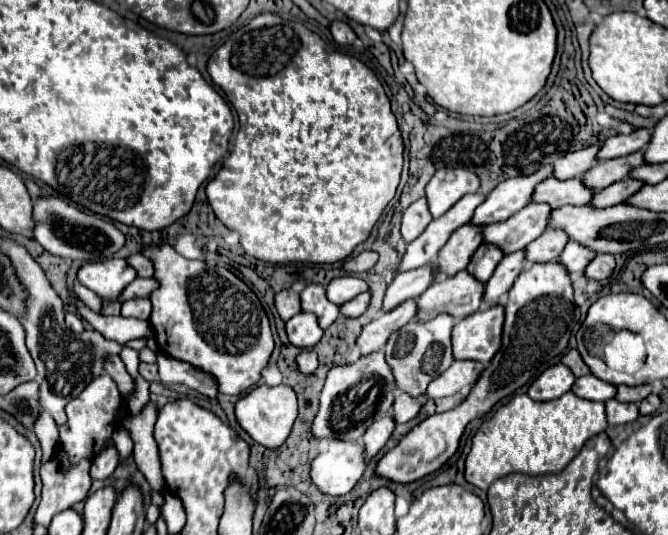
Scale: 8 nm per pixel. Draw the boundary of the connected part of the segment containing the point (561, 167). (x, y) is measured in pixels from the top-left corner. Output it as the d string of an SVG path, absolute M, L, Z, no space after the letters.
M597 145L563 155L561 159L557 159L553 163L553 177L555 179L575 179L575 177L581 177L591 167L591 163L595 161L595 155L597 155Z

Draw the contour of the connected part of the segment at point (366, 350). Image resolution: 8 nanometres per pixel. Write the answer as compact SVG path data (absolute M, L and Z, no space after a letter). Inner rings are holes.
M411 299L389 313L381 313L377 319L373 319L373 323L365 325L363 333L357 339L357 347L361 349L361 355L365 357L383 349L389 335L393 331L399 331L403 325L407 325L415 317L415 313L417 313L417 303Z

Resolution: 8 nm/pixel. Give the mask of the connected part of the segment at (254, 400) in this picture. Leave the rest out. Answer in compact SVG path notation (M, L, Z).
M257 385L253 391L249 391L245 397L241 397L235 405L235 417L239 425L251 435L253 441L267 449L281 447L285 439L291 433L291 427L297 419L297 395L289 385L277 385L277 387L267 387L267 385Z

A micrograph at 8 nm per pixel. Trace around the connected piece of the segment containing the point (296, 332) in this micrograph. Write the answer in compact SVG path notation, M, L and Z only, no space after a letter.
M301 311L301 313L297 313L297 317L291 317L287 321L287 335L295 347L309 349L319 343L319 339L323 337L323 331L313 313Z

